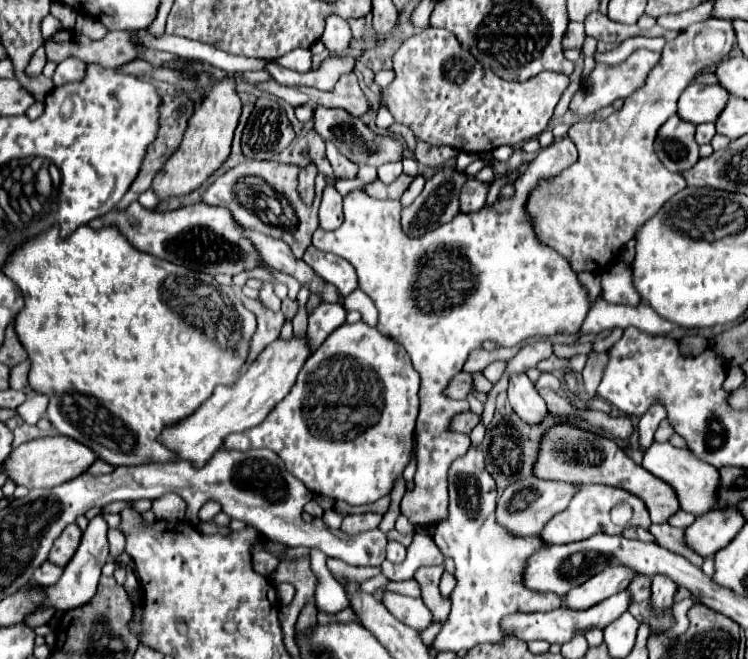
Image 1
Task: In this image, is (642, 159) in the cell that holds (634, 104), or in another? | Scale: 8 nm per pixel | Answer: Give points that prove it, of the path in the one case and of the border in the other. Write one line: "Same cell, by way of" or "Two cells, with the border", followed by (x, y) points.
Same cell, by way of (626, 131)

